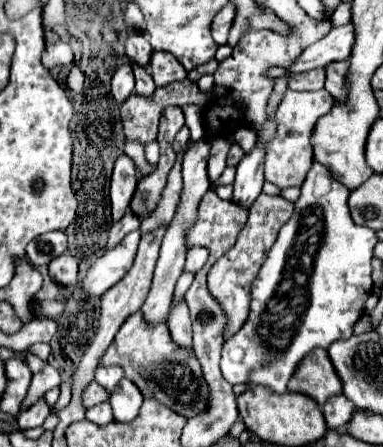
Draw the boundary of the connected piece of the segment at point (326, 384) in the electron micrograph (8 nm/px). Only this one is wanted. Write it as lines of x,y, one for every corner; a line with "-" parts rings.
315,349
315,353
307,355
307,359
299,363
295,375
291,377
289,391
305,393
319,405
323,405
329,395
341,393
341,379
333,369
327,351

